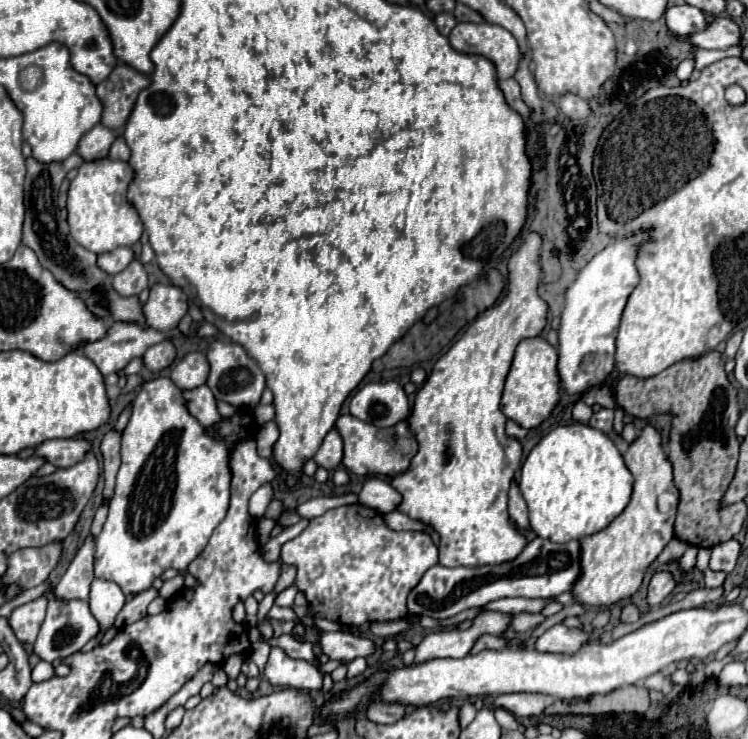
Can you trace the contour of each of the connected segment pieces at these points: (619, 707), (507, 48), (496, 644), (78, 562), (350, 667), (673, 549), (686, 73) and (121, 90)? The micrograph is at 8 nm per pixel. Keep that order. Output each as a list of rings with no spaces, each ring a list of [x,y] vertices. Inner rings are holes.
[[[619,687],[605,695],[593,695],[583,701],[555,701],[545,709],[547,715],[603,715],[603,713],[637,713],[649,709],[649,691],[645,687]]]
[[[483,21],[483,23],[457,23],[455,29],[449,33],[449,41],[455,51],[475,53],[475,55],[483,55],[483,57],[491,59],[497,69],[497,79],[513,77],[515,71],[519,69],[519,61],[523,57],[517,39],[507,29],[493,25],[493,23],[487,23],[487,21]]]
[[[481,635],[477,641],[475,641],[475,645],[471,647],[471,655],[477,655],[479,651],[483,651],[483,649],[503,649],[507,645],[507,641],[505,639],[499,639],[499,637],[495,637],[495,635]]]
[[[87,535],[81,549],[75,553],[71,565],[55,587],[55,597],[59,599],[87,599],[89,585],[93,581],[93,555],[95,555],[95,537]]]
[[[356,658],[347,665],[346,678],[350,679],[362,674],[366,670],[367,666],[368,665],[365,658]]]
[[[671,539],[671,541],[667,543],[667,547],[663,549],[663,553],[657,557],[657,561],[659,561],[659,563],[667,563],[667,561],[671,561],[671,559],[679,559],[679,557],[685,553],[685,549],[687,549],[687,543],[685,543],[685,541],[681,541],[681,539]]]
[[[685,59],[685,61],[679,63],[679,67],[675,69],[675,73],[677,73],[677,77],[679,77],[681,81],[685,81],[685,79],[691,77],[693,69],[695,69],[695,61],[693,61],[693,59]]]
[[[119,63],[113,73],[97,85],[97,95],[103,103],[101,123],[109,129],[123,129],[139,93],[151,85],[151,79],[133,67]]]

